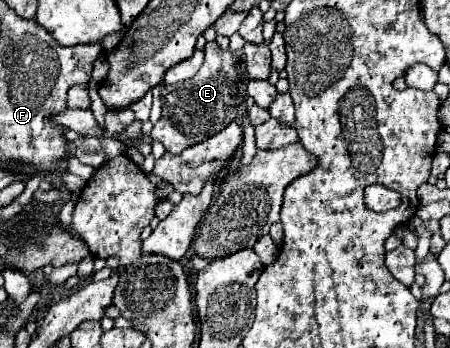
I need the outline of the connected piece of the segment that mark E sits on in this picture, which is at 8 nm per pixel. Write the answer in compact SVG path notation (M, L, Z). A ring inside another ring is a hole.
M207 42L205 62L199 72L191 80L185 80L185 86L165 86L161 90L163 112L159 122L153 126L153 142L161 142L171 154L181 154L185 148L203 142L229 126L229 122L237 118L239 108L237 80L233 54L223 52L217 42Z

